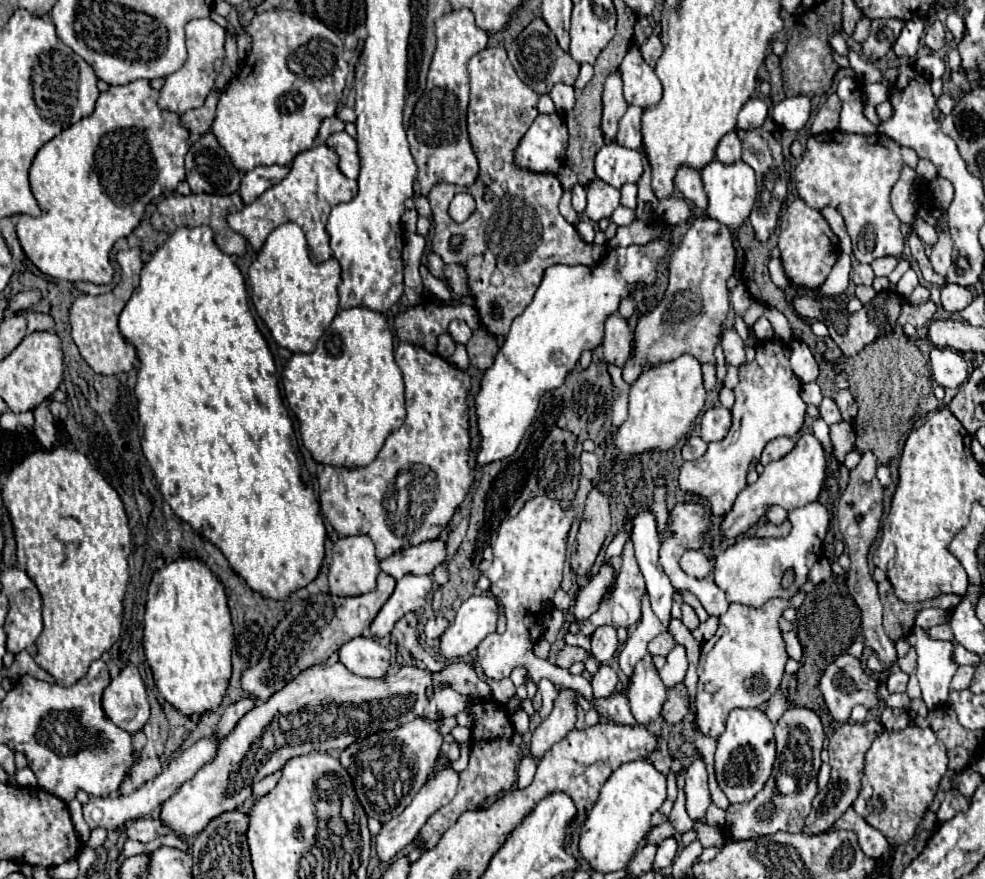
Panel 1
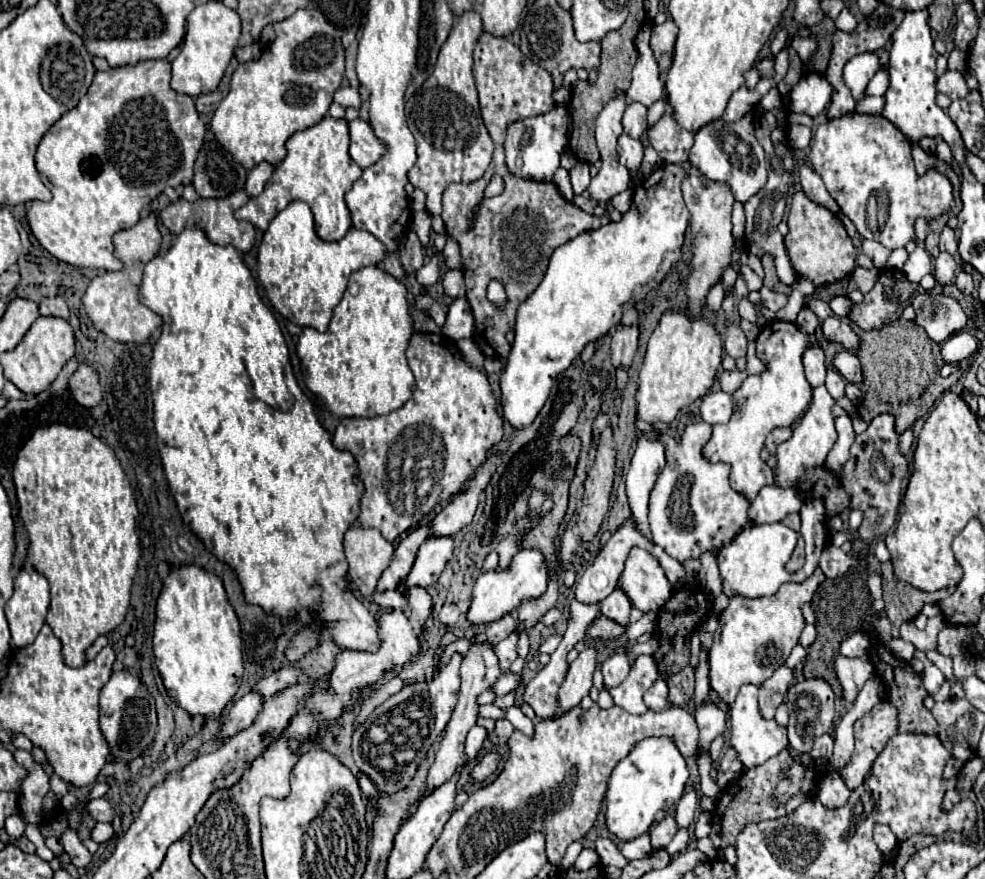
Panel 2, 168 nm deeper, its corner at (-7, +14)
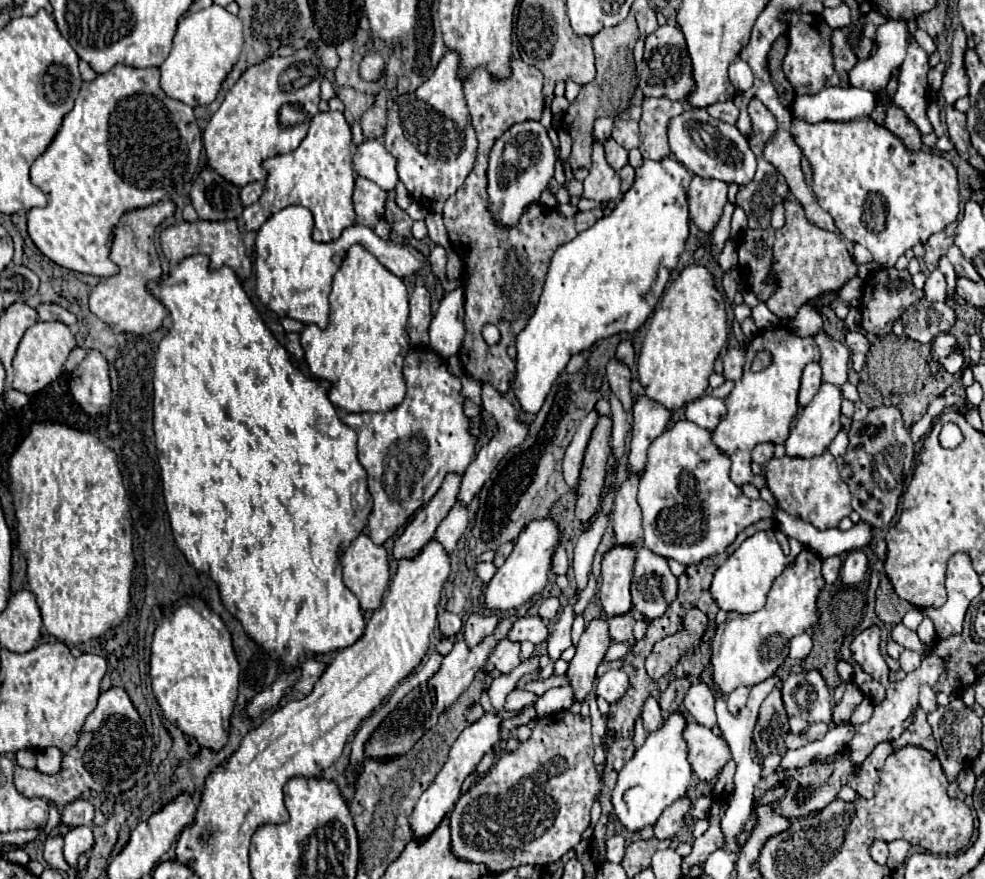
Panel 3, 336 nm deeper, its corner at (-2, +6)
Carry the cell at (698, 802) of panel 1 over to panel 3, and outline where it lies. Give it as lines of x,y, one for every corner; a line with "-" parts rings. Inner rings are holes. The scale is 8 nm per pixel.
694,682
684,698
686,710
698,720
698,724
714,728
716,726
716,714
714,714
714,692
704,682

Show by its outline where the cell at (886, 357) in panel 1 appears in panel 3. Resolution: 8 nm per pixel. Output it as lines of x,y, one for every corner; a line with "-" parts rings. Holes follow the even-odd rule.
864,332
864,336
870,342
870,352
866,356
866,364
860,372
850,372
850,380
858,386
860,400
866,402
868,408
880,406
880,404
894,404
900,406
902,416
904,416
904,426
912,426
918,422
924,414
928,404
944,394
944,390
954,382
952,374
944,374
942,380
936,380
936,372
932,372
930,364
930,354
928,346
914,342
906,336
896,336
896,334
886,334
886,336
876,336
870,332

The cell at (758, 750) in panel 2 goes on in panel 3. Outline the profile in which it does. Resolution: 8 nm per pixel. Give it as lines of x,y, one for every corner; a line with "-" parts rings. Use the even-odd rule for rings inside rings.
738,686
732,694
728,694
728,698
726,698
728,710
730,710
732,714
736,714
738,710
742,710
742,708
746,706
748,694
750,694
750,688
748,688
748,686

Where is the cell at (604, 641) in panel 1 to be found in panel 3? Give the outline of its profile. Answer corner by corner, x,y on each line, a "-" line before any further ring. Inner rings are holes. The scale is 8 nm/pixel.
612,546
602,556
600,604
608,616
624,614
632,608
630,582
636,560
636,546

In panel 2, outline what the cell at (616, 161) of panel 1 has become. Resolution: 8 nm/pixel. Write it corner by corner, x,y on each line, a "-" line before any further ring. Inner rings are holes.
623,134
619,138
619,146
617,146
617,154
619,154
619,162
623,166
627,166
627,170
631,174
635,174
641,166
643,160
643,144
635,138
629,138
627,134

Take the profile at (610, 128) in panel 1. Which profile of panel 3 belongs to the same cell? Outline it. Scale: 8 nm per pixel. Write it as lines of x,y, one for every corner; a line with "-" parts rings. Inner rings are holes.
600,142
594,144
592,166
590,166
588,178
584,180
582,196
588,200
594,200
594,202
610,202
610,200
622,198
620,178
612,170
612,166
608,166
608,162
604,158
604,146

